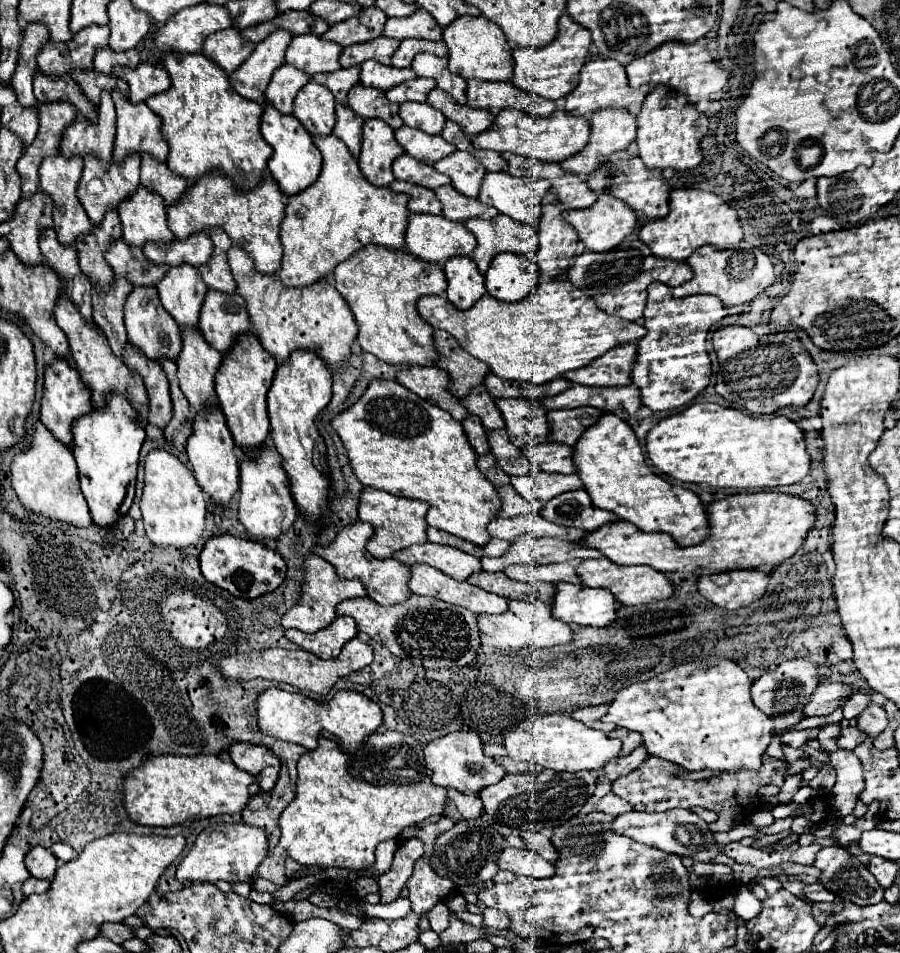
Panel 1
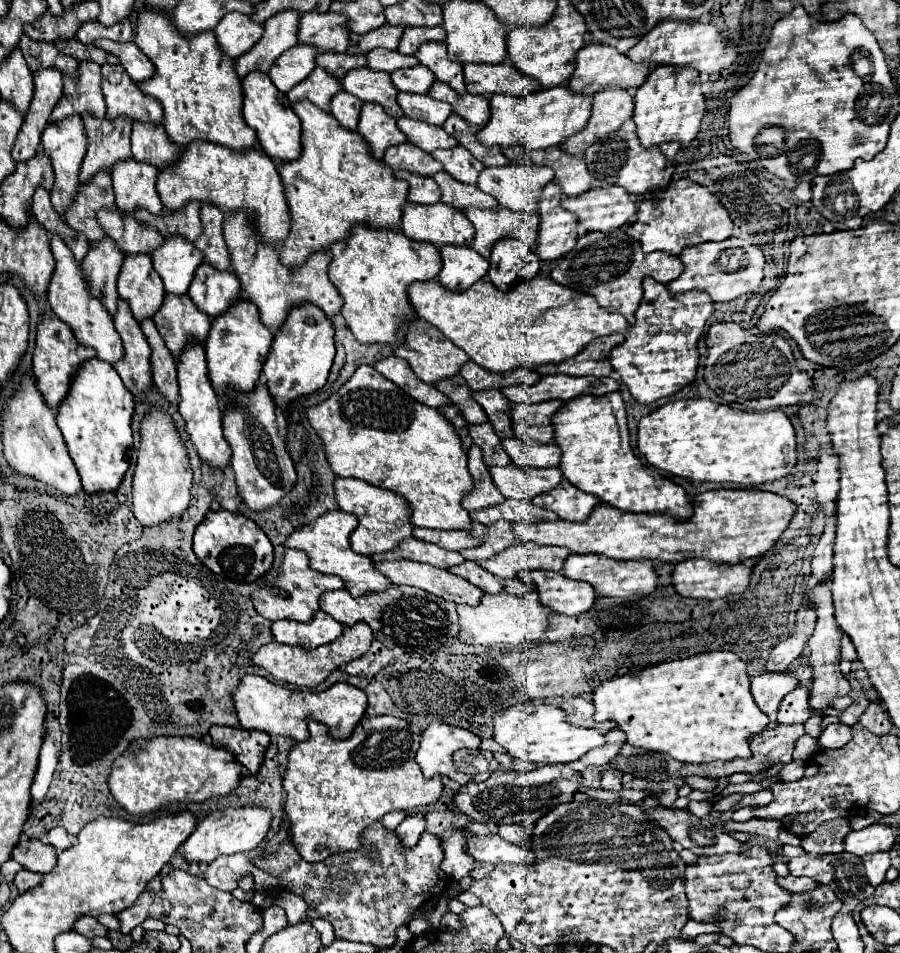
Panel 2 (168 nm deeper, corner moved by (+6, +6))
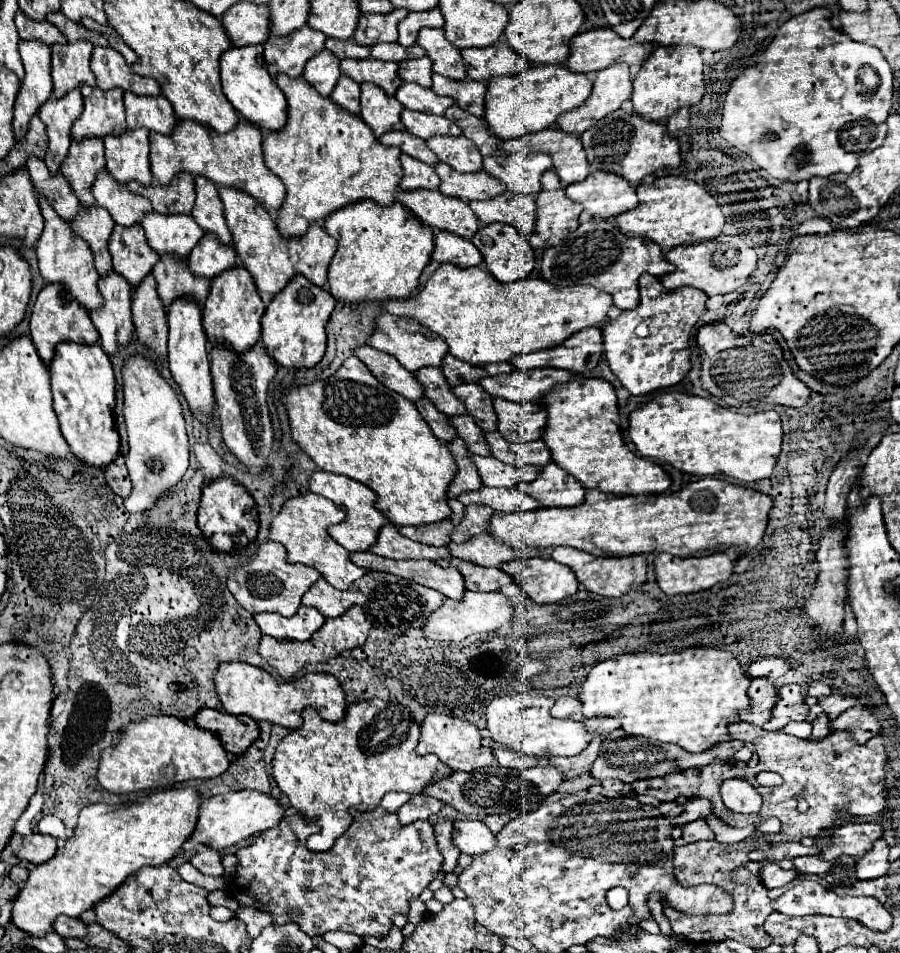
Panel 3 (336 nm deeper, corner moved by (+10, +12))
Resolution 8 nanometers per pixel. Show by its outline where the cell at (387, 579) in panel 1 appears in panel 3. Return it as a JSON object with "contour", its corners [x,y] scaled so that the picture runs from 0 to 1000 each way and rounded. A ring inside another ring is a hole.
{"contour":[[[340,516],[336,520],[329,520],[316,527],[313,535],[300,550],[298,567],[309,569],[318,575],[322,592],[338,592],[338,594],[351,596],[364,613],[369,613],[376,619],[387,619],[393,609],[407,602],[407,598],[393,594],[389,590],[389,581],[378,571],[373,571],[364,560],[364,552],[376,550],[380,546],[382,546],[382,537],[376,531],[371,531],[371,527],[358,520],[351,520],[347,516]]]}

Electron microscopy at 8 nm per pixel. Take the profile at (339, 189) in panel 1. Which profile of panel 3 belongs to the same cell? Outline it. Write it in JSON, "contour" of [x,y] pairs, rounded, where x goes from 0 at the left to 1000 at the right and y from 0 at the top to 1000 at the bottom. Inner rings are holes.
{"contour":[[[309,78],[307,88],[309,92],[316,94],[316,101],[320,105],[320,126],[313,136],[296,139],[291,157],[298,178],[307,183],[318,197],[318,208],[309,220],[309,231],[307,231],[311,246],[316,250],[333,248],[340,243],[340,239],[347,233],[356,233],[362,227],[367,227],[371,220],[398,210],[411,208],[422,216],[433,216],[438,212],[442,191],[447,187],[447,178],[442,170],[442,164],[447,159],[442,155],[424,153],[416,143],[416,139],[407,132],[407,128],[398,120],[389,120],[387,115],[371,109],[367,103],[356,101],[336,80],[322,82],[318,78]]]}

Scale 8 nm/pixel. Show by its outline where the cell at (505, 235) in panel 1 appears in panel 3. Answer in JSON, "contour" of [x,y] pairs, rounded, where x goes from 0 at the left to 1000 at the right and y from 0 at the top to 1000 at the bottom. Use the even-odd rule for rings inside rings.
{"contour":[[[560,201],[544,210],[533,210],[533,212],[527,210],[522,212],[522,218],[531,227],[533,235],[562,233],[571,237],[582,250],[589,250],[589,246],[593,243],[596,212],[587,204]]]}

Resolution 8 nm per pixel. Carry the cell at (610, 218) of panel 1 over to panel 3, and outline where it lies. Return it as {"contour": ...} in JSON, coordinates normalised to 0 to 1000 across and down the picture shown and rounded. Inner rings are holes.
{"contour":[[[660,178],[647,191],[633,193],[629,197],[629,206],[644,212],[658,227],[667,229],[687,227],[709,216],[707,195],[696,187],[671,178]]]}

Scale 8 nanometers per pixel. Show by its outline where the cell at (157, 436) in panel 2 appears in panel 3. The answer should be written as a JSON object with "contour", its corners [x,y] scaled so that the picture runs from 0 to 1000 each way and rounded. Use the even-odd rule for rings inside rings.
{"contour":[[[144,374],[136,384],[138,397],[138,441],[142,451],[144,474],[140,489],[149,508],[147,518],[138,525],[142,537],[158,537],[171,531],[176,520],[182,520],[193,508],[198,508],[209,493],[209,458],[198,422],[191,405],[180,397],[173,382],[160,374]]]}

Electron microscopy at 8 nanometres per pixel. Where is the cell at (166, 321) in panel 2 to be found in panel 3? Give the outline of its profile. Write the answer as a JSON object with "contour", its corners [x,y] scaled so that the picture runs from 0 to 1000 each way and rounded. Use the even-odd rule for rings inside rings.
{"contour":[[[180,267],[171,277],[169,288],[173,292],[176,308],[184,323],[200,311],[216,311],[224,321],[231,311],[233,296],[224,290],[213,288],[209,281],[209,273],[198,273],[191,267]]]}

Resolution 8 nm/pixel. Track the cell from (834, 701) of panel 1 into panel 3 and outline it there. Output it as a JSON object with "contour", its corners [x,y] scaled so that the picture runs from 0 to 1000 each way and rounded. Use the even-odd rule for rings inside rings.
{"contour":[[[876,718],[864,722],[862,739],[858,743],[858,753],[847,764],[853,768],[862,768],[878,758],[896,756],[900,743],[893,739],[893,732],[891,722],[887,718]]]}

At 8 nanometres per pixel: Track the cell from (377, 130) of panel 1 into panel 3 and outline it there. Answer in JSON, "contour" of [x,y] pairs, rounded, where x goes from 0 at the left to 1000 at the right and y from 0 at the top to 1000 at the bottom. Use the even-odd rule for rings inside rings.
{"contour":[[[404,86],[400,101],[400,122],[413,134],[418,145],[422,145],[431,136],[447,136],[449,130],[444,126],[447,109],[438,101],[429,101],[427,94],[418,88]]]}

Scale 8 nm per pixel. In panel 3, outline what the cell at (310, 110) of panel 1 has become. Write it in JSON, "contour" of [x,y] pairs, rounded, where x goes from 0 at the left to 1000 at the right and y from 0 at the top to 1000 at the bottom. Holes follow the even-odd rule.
{"contour":[[[358,52],[356,57],[351,57],[338,71],[338,82],[358,99],[358,101],[367,101],[367,97],[371,94],[376,82],[378,82],[378,63],[367,55],[367,52]]]}

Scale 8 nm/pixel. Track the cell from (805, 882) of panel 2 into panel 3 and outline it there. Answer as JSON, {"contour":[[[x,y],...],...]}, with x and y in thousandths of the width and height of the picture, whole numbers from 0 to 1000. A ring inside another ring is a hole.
{"contour":[[[849,905],[849,907],[844,909],[844,923],[847,923],[847,928],[849,928],[853,934],[858,934],[858,932],[869,932],[869,930],[873,930],[876,925],[884,923],[884,919],[887,919],[884,913],[869,913],[869,911],[867,911],[864,907],[860,907],[860,905]]]}

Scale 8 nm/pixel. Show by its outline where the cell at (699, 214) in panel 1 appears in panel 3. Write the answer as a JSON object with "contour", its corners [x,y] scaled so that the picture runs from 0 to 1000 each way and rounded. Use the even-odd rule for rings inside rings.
{"contour":[[[758,185],[729,187],[722,193],[709,195],[711,214],[684,227],[684,239],[696,248],[713,248],[729,254],[738,267],[758,256],[776,256],[798,248],[804,239],[804,225],[798,212],[773,191]]]}

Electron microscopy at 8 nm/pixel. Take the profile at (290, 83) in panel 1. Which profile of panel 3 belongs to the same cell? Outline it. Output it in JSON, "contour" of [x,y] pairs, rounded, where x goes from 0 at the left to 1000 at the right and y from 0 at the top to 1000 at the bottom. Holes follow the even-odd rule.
{"contour":[[[342,25],[318,38],[300,38],[293,44],[293,61],[302,80],[316,76],[324,82],[338,76],[344,61],[360,52],[362,38]]]}

